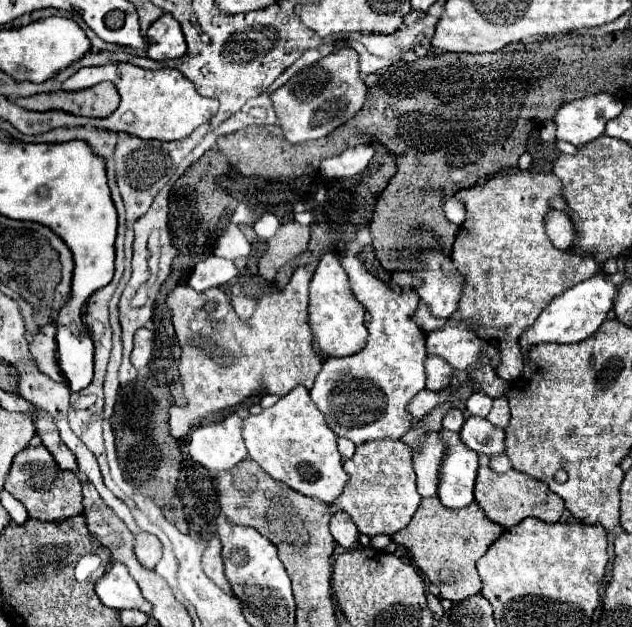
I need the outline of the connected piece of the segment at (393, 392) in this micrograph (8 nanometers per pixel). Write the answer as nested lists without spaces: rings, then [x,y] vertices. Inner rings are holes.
[[[365,223],[339,255],[355,297],[371,313],[371,321],[367,325],[367,345],[357,355],[345,359],[325,359],[319,379],[315,379],[315,385],[309,391],[313,403],[325,415],[329,429],[337,437],[351,439],[355,445],[371,439],[401,439],[413,425],[407,405],[419,391],[425,389],[425,333],[421,333],[421,329],[413,323],[419,295],[413,289],[397,293],[367,271],[367,267],[357,259],[357,251],[371,241],[371,229],[369,223]]]

